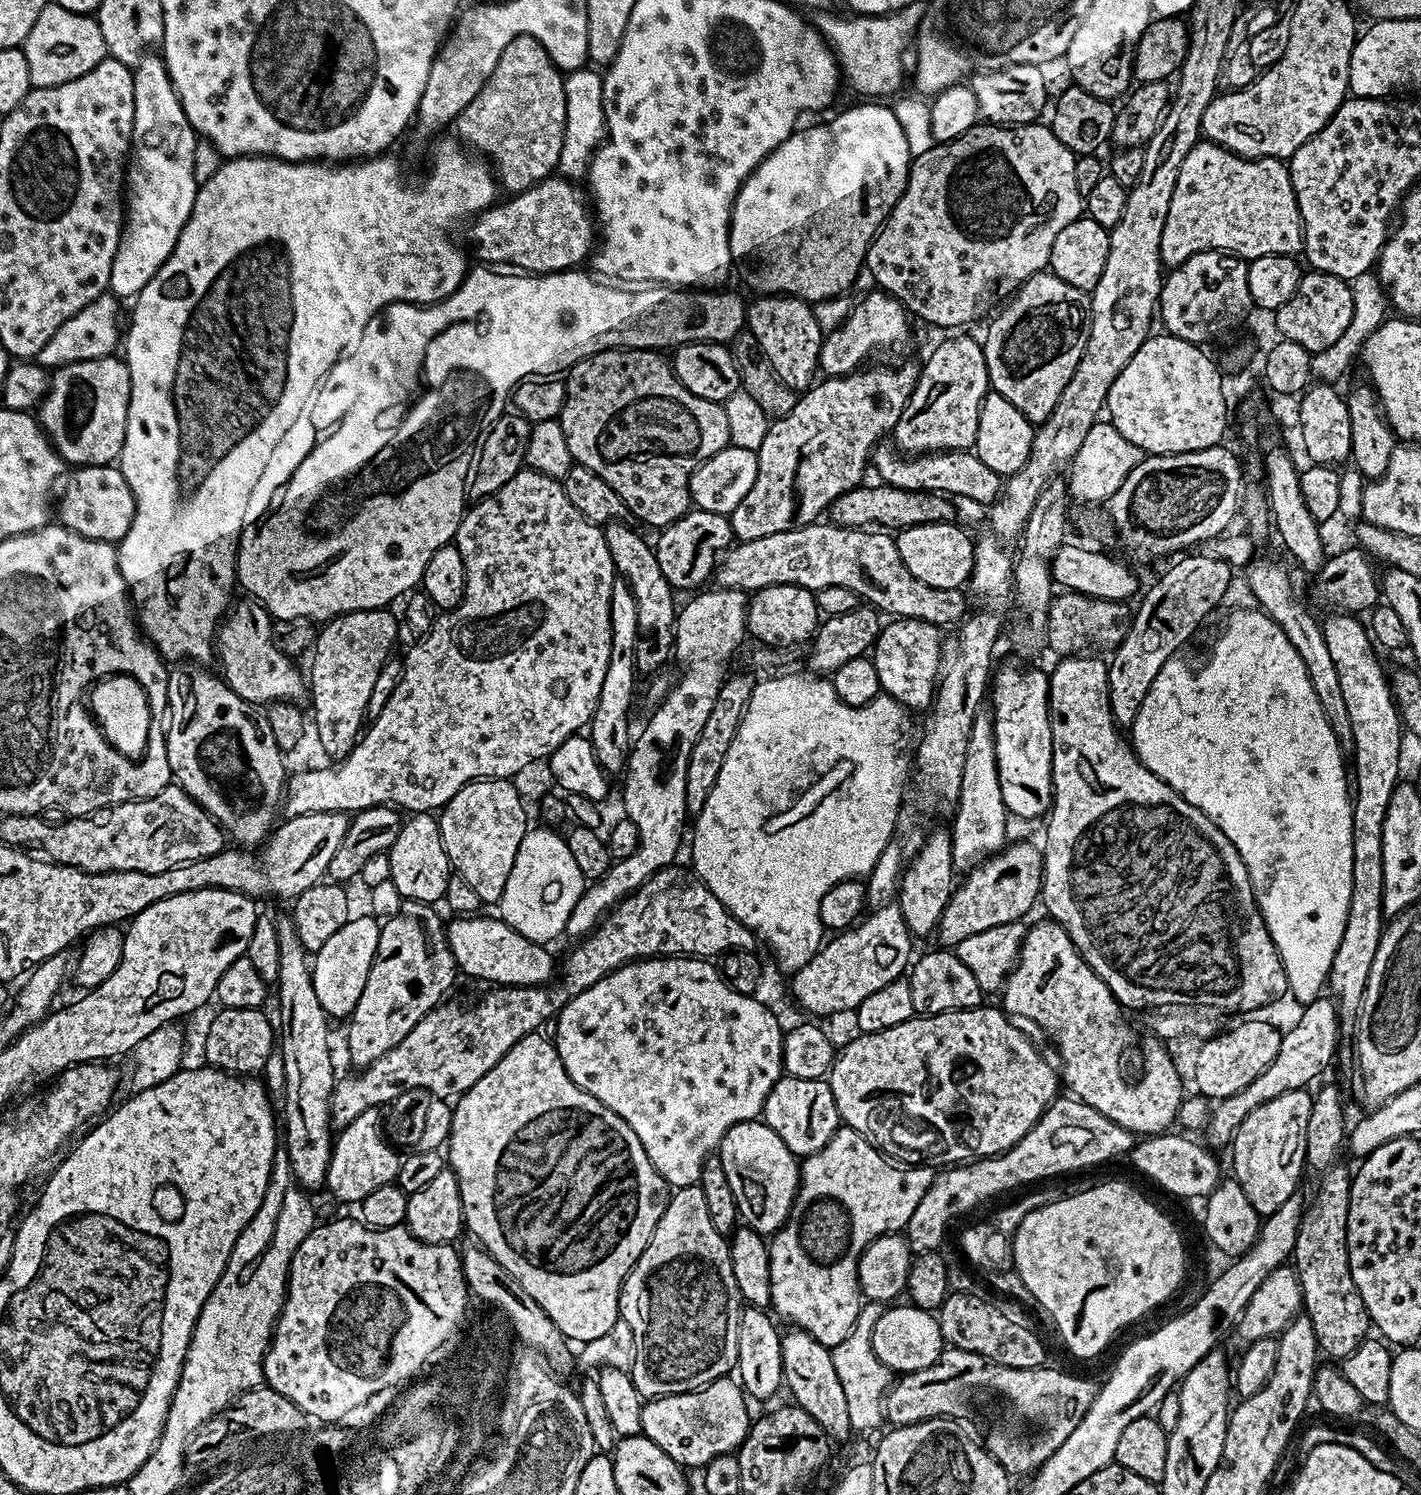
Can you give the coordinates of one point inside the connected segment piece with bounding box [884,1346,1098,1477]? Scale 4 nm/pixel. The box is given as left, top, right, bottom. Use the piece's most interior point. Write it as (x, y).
(1024, 1415)

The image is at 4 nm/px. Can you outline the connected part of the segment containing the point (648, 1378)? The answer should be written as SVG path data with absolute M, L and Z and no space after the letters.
M691 1184L685 1188L675 1189L668 1197L668 1205L662 1218L658 1218L658 1226L654 1226L654 1234L650 1238L646 1250L642 1250L638 1262L630 1269L628 1277L620 1288L620 1319L626 1322L626 1326L630 1326L630 1334L634 1334L634 1362L630 1369L630 1375L640 1397L656 1400L660 1396L697 1392L707 1384L727 1377L735 1369L738 1358L738 1322L741 1311L742 1301L738 1282L734 1282L734 1266L730 1262L728 1240L720 1236L718 1230L714 1230L714 1222L710 1222L710 1210L706 1210L706 1197L702 1194L700 1185Z

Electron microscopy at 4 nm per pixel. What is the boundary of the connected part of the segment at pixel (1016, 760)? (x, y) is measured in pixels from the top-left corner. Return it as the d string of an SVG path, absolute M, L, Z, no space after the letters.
M1004 664L990 680L990 707L994 722L994 750L1002 802L1020 820L1047 817L1052 806L1052 731L1048 721L1049 673L1036 668Z

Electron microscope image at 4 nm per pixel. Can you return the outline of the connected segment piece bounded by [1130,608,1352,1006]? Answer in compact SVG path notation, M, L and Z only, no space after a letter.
M1241 608L1231 613L1224 633L1216 640L1208 661L1195 672L1186 661L1173 658L1162 666L1158 678L1154 678L1154 686L1150 686L1150 694L1146 694L1146 702L1142 702L1142 710L1138 710L1138 718L1130 729L1130 743L1136 749L1136 756L1151 770L1174 789L1190 806L1202 810L1214 823L1234 842L1242 862L1246 862L1246 870L1250 874L1252 889L1256 895L1256 905L1260 907L1262 918L1268 927L1270 938L1278 950L1284 963L1288 992L1300 1006L1314 1002L1325 991L1328 975L1334 962L1334 954L1338 950L1338 942L1342 942L1342 930L1346 930L1346 914L1350 910L1350 886L1352 885L1352 800L1350 799L1350 776L1344 773L1346 760L1340 746L1331 732L1318 695L1310 682L1310 674L1298 651L1290 644L1290 639L1279 626L1263 610Z

